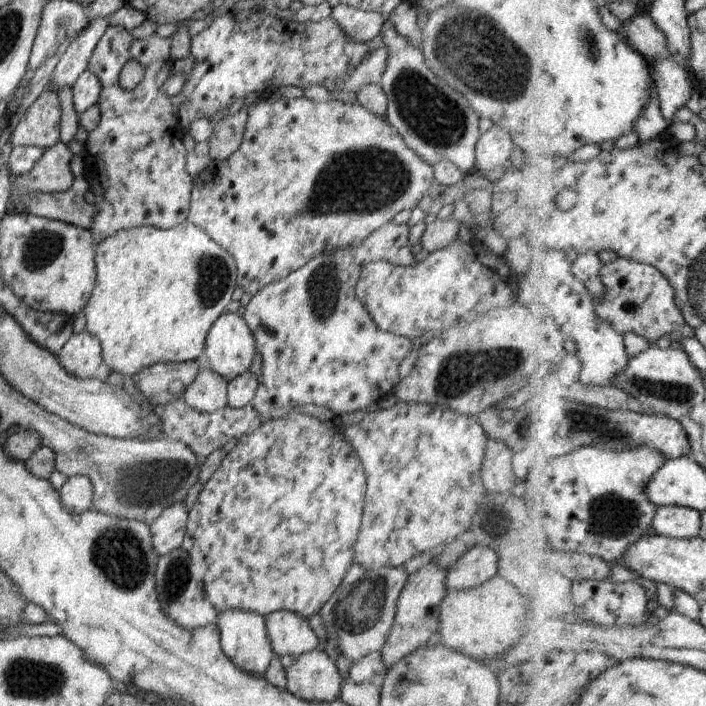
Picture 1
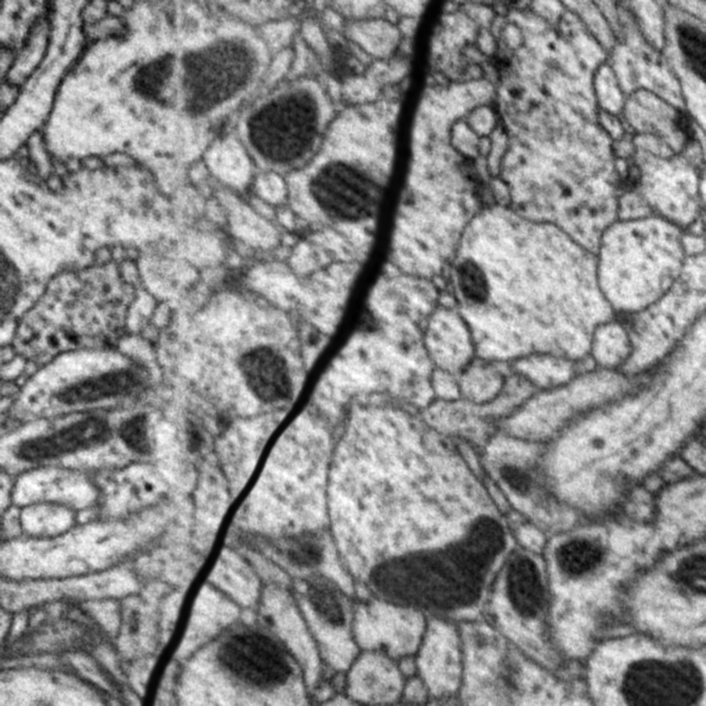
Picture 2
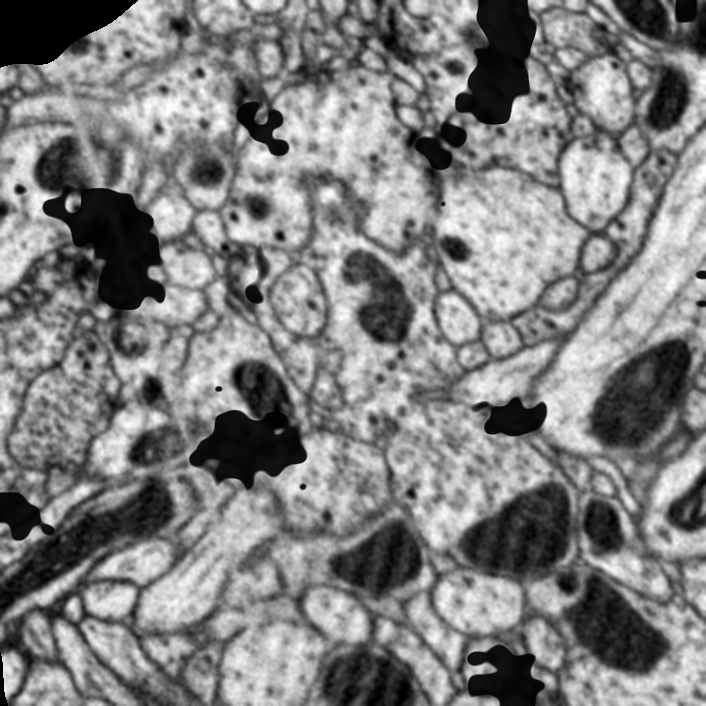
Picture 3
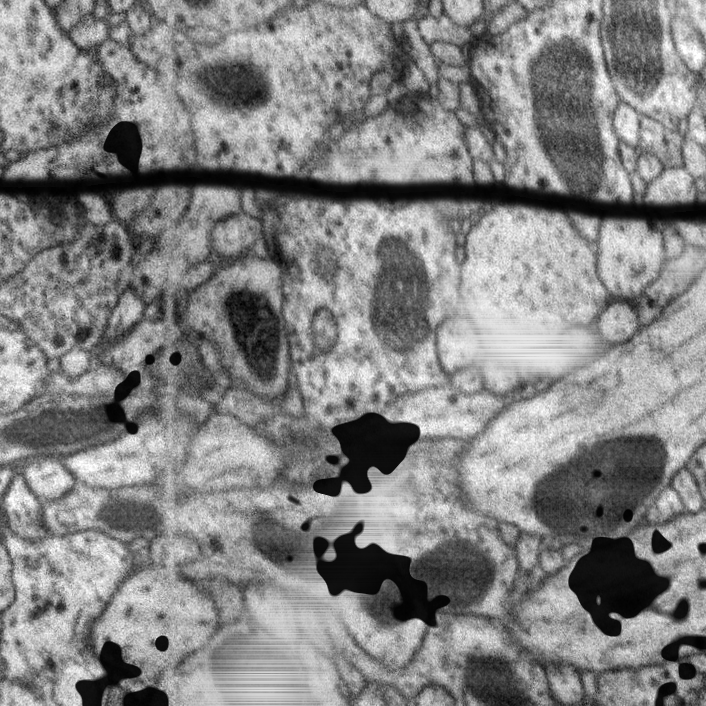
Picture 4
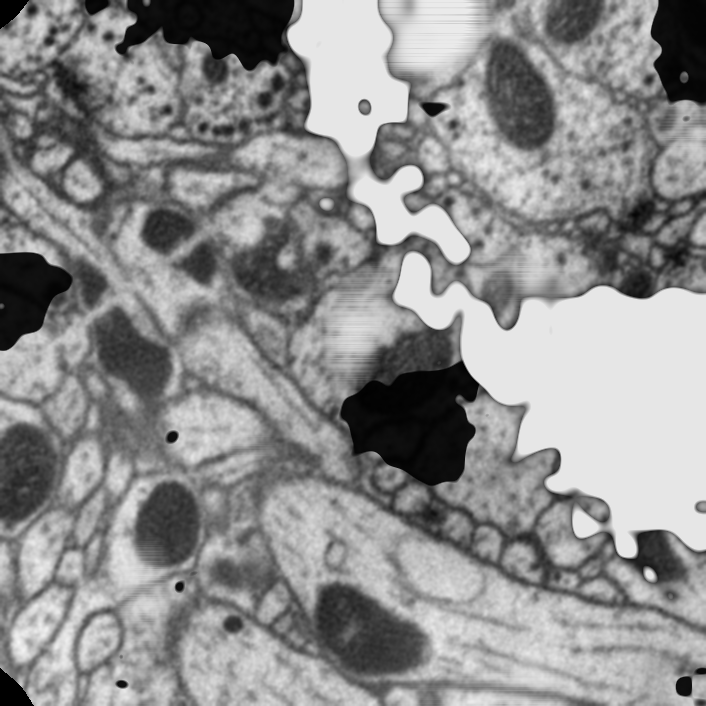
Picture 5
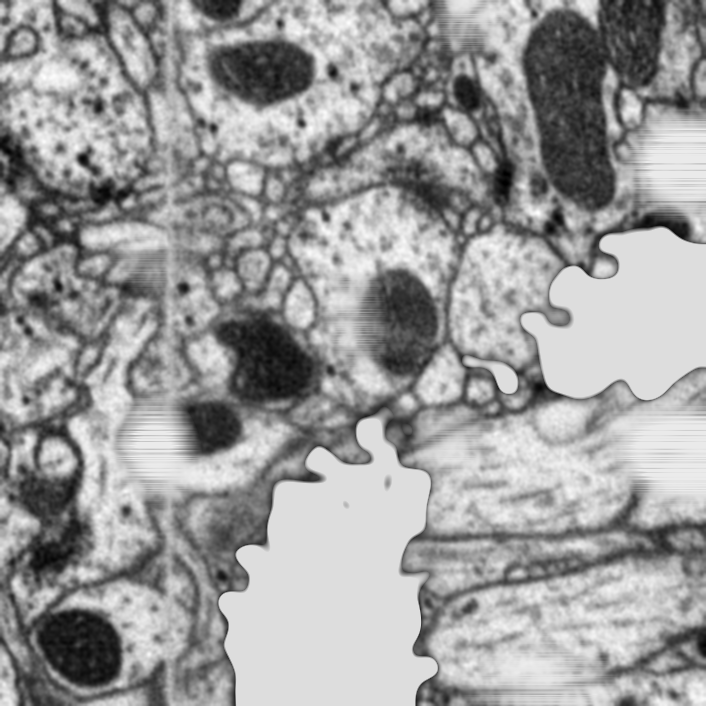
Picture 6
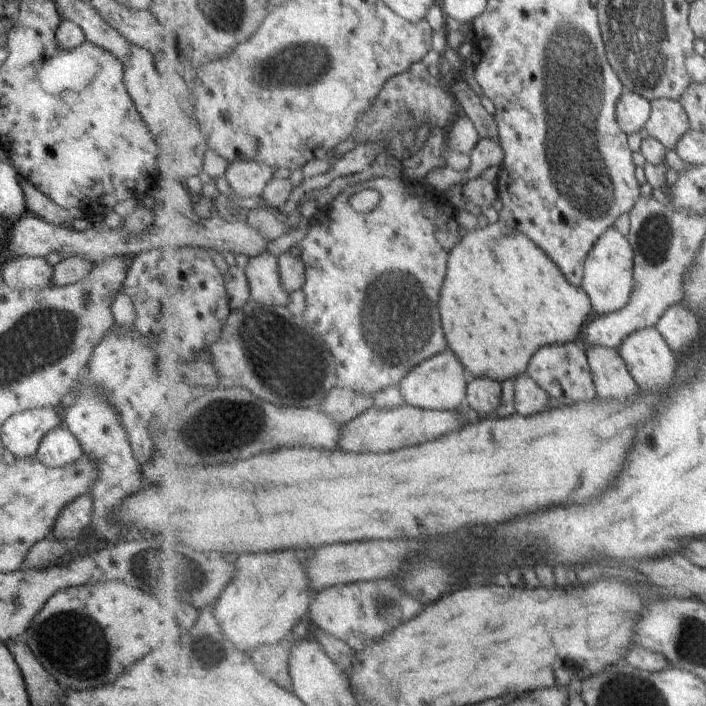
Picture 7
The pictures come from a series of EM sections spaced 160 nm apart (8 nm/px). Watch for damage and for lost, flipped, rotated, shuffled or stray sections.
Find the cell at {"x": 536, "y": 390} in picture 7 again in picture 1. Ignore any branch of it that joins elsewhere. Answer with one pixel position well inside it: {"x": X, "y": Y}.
{"x": 207, "y": 393}

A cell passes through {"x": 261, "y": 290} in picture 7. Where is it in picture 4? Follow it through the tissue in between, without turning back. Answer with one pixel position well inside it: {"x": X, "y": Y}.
{"x": 231, "y": 238}

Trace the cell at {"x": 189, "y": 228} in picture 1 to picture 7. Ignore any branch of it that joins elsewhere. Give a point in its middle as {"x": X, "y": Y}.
{"x": 504, "y": 298}

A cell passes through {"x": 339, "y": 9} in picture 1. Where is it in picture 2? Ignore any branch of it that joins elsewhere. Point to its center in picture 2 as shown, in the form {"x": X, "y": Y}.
{"x": 378, "y": 38}

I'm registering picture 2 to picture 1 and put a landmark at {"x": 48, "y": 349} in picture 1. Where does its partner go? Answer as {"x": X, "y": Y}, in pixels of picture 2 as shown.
{"x": 651, "y": 346}

